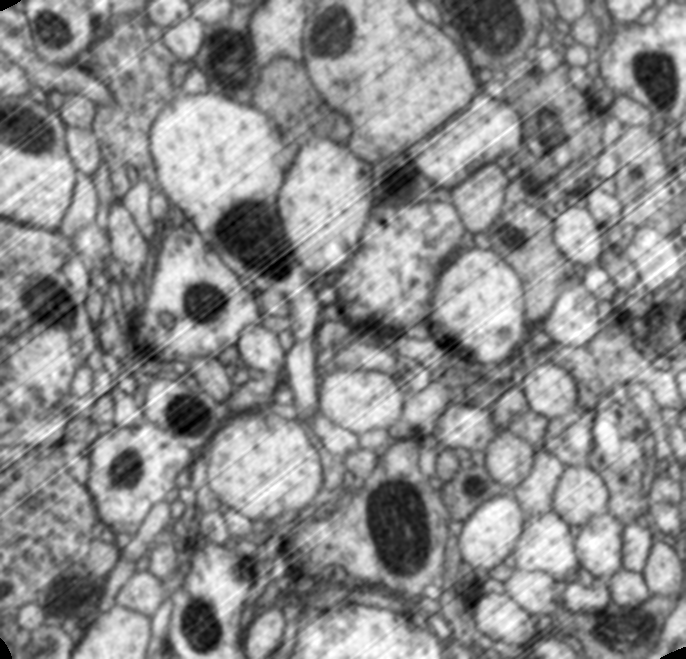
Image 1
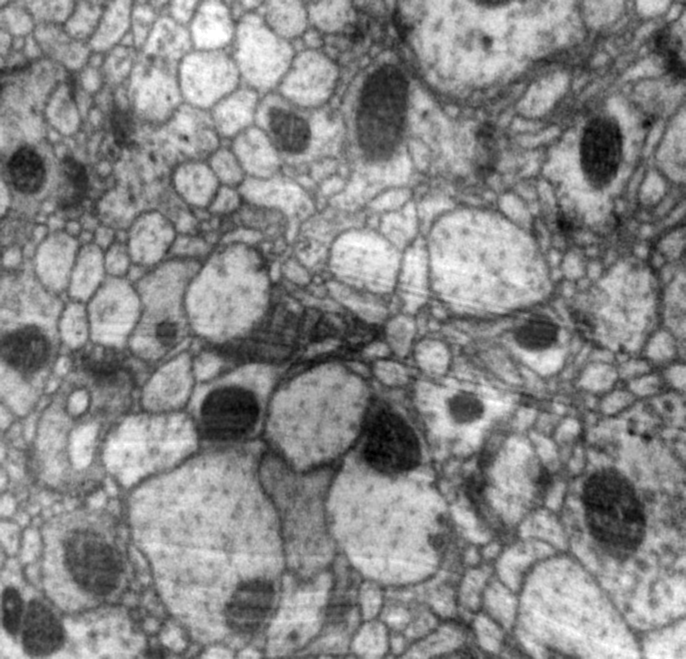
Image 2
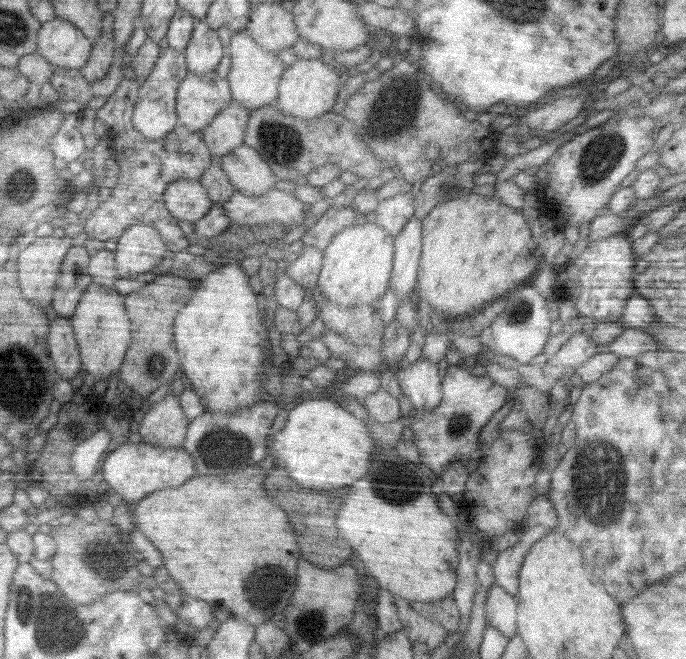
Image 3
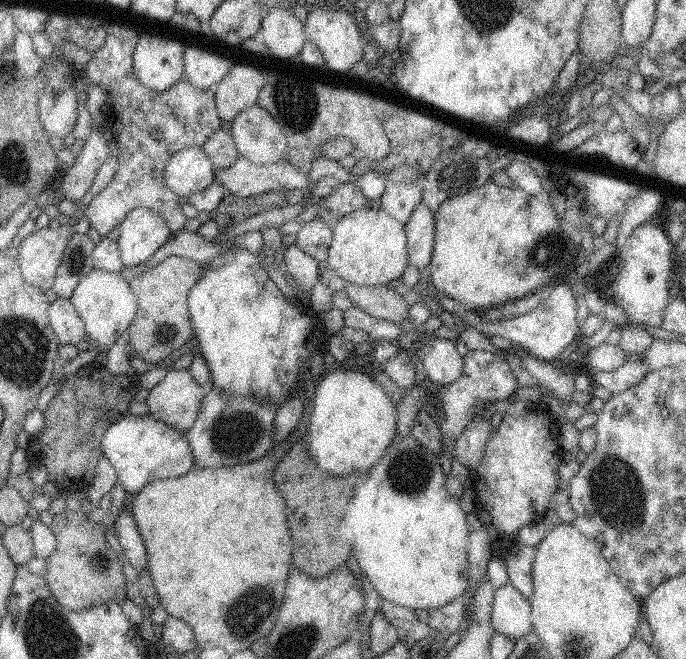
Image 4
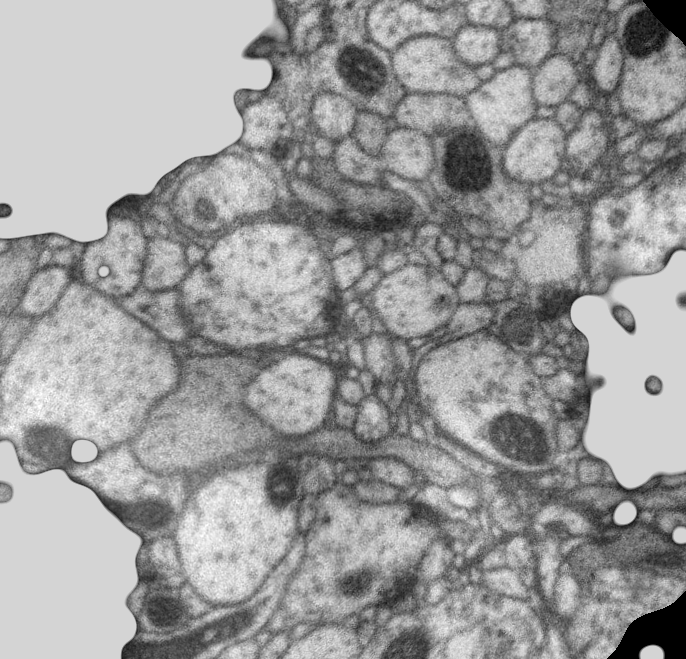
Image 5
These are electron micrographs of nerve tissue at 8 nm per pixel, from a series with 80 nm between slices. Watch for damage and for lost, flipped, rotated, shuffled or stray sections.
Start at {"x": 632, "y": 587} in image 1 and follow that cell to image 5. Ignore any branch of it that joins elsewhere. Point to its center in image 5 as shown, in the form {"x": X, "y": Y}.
{"x": 528, "y": 2}

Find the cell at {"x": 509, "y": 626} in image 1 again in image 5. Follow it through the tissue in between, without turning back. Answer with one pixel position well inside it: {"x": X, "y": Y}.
{"x": 585, "y": 147}

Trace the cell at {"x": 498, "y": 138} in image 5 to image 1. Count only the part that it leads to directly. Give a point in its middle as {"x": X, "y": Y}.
{"x": 546, "y": 543}

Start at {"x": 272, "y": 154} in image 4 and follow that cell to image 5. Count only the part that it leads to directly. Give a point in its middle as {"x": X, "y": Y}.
{"x": 407, "y": 154}

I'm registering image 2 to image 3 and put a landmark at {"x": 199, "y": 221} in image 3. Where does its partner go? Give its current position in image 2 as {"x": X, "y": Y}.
{"x": 210, "y": 206}

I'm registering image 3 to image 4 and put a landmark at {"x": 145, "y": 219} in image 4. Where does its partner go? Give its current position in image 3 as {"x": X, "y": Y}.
{"x": 146, "y": 236}

